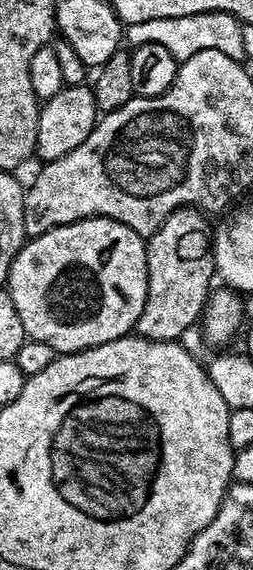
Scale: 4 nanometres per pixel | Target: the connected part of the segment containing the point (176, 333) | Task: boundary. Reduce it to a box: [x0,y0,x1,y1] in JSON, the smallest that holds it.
[136,208,215,342]

